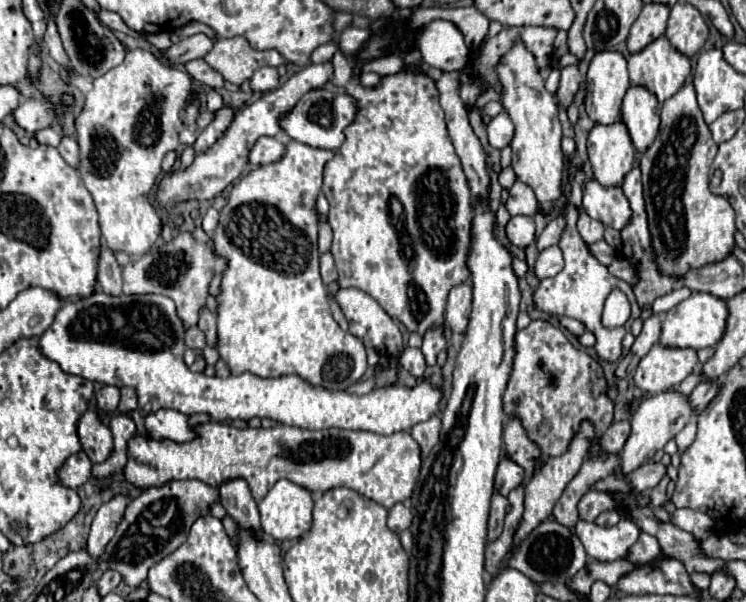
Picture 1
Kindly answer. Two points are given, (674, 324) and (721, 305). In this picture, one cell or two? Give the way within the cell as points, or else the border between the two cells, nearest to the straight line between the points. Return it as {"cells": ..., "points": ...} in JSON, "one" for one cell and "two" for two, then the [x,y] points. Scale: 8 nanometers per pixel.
{"cells":"one","points":[[697,301]]}

